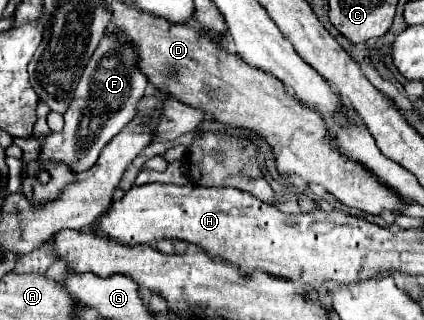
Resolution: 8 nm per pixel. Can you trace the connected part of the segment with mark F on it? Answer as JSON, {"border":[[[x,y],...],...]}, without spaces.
{"border":[[[105,34],[87,68],[83,70],[69,110],[63,114],[63,130],[51,132],[51,136],[43,138],[43,158],[63,160],[79,172],[89,170],[97,162],[103,146],[133,120],[137,112],[135,104],[141,100],[147,86],[147,78],[137,70],[137,54],[133,46],[115,40],[111,34]]]}

